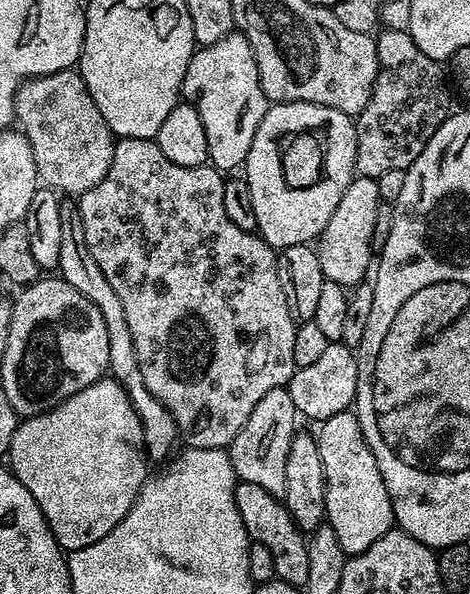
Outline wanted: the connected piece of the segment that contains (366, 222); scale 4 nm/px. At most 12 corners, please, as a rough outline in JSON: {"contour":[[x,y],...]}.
{"contour":[[355,175],[316,241],[326,280],[372,268],[377,179]]}

